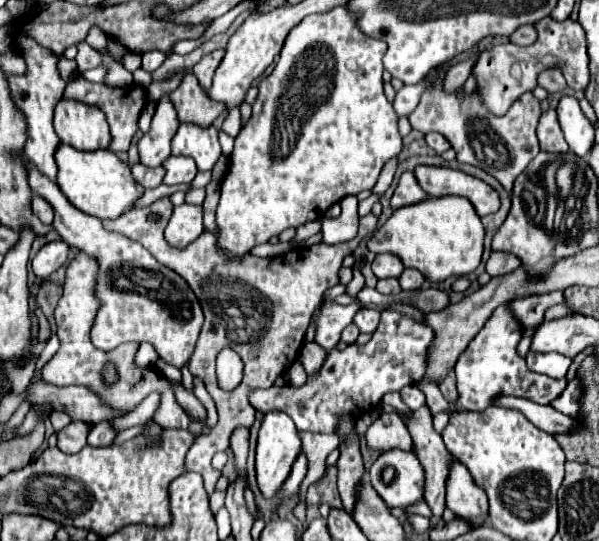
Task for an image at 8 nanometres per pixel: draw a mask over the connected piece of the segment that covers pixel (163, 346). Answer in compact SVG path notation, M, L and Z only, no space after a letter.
M25 155L23 159L27 165L27 181L31 191L51 203L55 211L55 231L65 243L97 259L99 311L91 327L93 345L101 351L111 351L121 343L141 345L143 341L147 341L155 347L155 353L165 363L181 369L187 363L189 355L193 355L203 325L201 305L185 279L169 267L157 263L157 259L153 259L153 255L149 255L149 251L141 247L141 243L125 235L105 231L97 217L85 215L83 211L73 207L51 179L45 179L45 175L41 175Z

